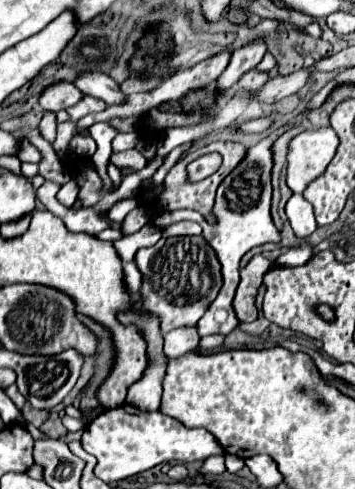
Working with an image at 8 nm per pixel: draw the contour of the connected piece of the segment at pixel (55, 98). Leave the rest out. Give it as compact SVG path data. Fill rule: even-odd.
M59 80L59 82L53 82L53 84L45 86L45 90L39 96L39 104L43 106L43 110L59 112L59 110L69 108L77 100L81 100L81 96L83 94L71 82Z

